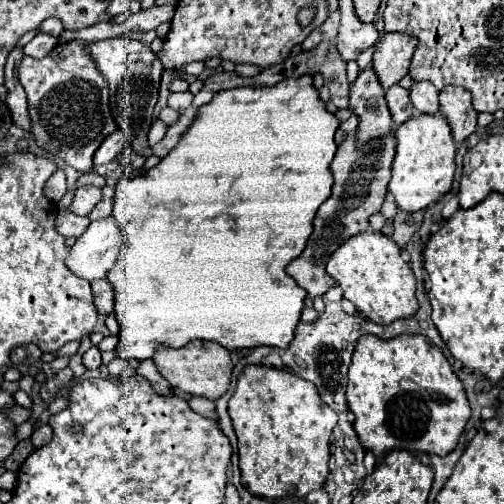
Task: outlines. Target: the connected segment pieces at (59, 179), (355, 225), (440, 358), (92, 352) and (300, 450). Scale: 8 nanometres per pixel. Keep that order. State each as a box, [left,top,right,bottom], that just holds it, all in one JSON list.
[[46,171,66,203],[286,115,394,297],[346,335,470,455],[82,345,102,369],[228,365,338,499]]

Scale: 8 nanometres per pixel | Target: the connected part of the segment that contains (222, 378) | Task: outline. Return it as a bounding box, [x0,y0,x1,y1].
[152,341,232,399]

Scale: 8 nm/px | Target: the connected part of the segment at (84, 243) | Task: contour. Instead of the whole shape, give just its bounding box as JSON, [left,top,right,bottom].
[66,215,122,281]

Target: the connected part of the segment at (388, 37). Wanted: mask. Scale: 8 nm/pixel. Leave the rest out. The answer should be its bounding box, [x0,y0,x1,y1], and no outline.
[372,33,418,89]

